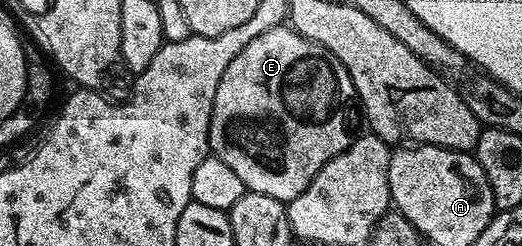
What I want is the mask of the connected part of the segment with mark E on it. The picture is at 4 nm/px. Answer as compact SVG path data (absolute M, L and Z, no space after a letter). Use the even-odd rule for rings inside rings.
M282 26L259 34L259 38L251 38L251 42L247 42L247 46L243 46L243 50L239 50L239 54L235 54L235 62L231 62L227 66L227 70L223 70L223 78L219 78L219 90L215 90L215 106L211 110L209 147L212 155L227 162L227 166L231 166L231 170L235 170L235 174L242 180L246 190L267 194L276 200L288 202L299 194L303 194L303 190L307 190L307 186L315 178L315 174L319 174L322 166L343 150L347 150L347 146L353 144L362 128L363 113L357 99L357 91L351 82L351 74L347 74L343 62L339 62L339 58L335 58L335 54L331 54L331 50L319 46L319 42L311 42L307 38L303 38L291 26Z

